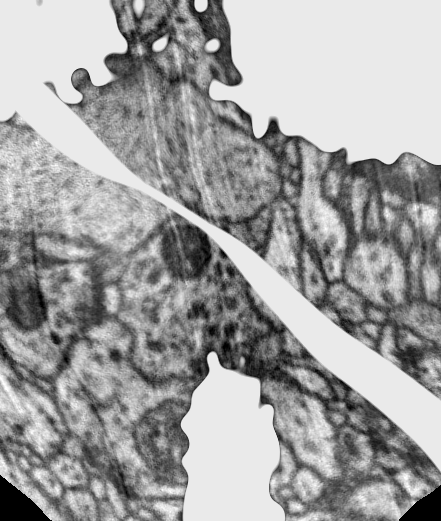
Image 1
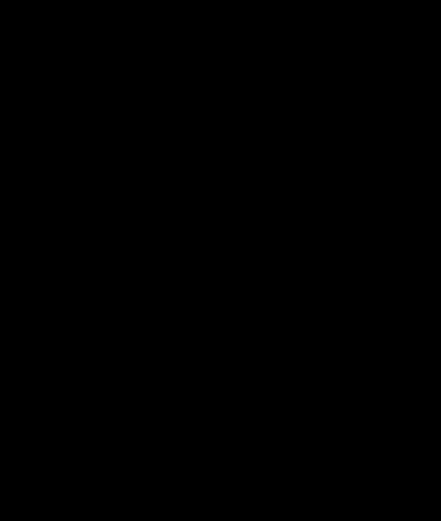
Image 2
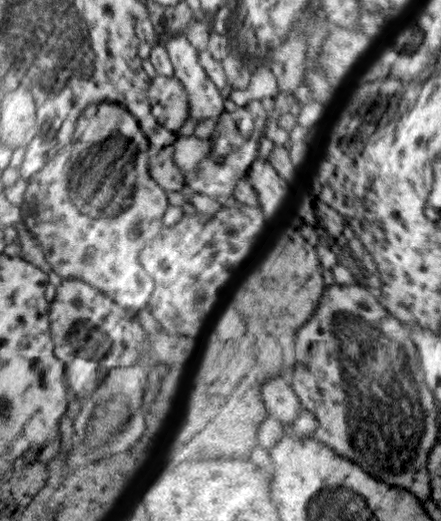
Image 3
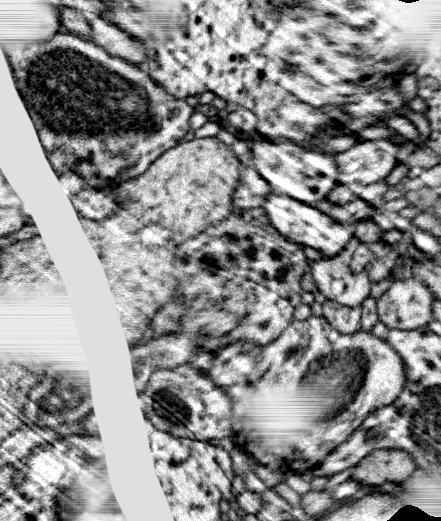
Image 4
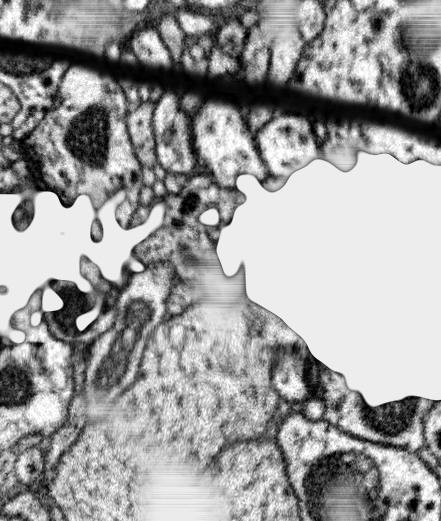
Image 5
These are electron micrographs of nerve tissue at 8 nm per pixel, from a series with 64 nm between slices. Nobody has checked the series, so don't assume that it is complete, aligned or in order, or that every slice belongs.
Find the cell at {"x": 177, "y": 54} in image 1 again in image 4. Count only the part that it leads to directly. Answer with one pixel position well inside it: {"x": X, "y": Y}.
{"x": 96, "y": 205}

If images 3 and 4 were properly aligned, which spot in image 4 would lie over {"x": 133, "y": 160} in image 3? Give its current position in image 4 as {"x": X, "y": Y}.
{"x": 350, "y": 351}

